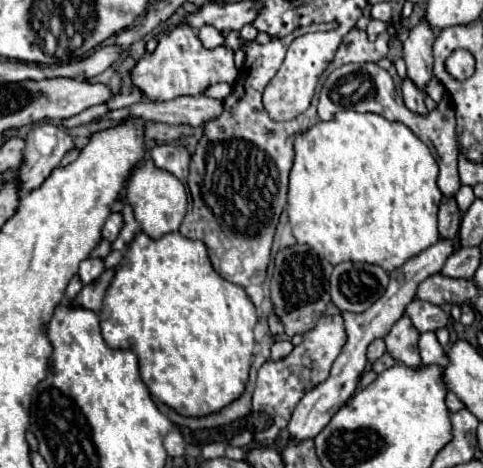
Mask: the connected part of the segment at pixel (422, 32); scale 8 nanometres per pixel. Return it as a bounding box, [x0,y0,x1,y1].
[402,19,436,89]

